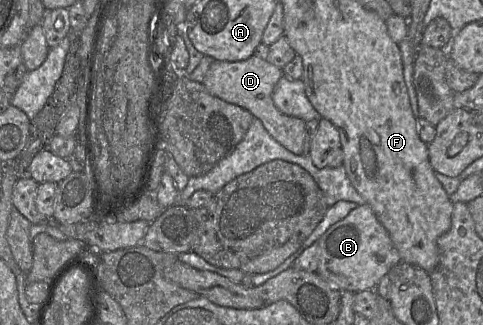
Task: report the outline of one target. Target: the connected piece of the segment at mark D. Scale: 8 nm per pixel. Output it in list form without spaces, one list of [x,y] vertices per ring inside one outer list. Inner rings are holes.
[[[254,54],[241,61],[215,60],[209,67],[202,84],[211,95],[251,112],[278,143],[292,153],[301,155],[303,154],[306,121],[282,113],[273,101],[274,88],[283,75],[281,68]]]

